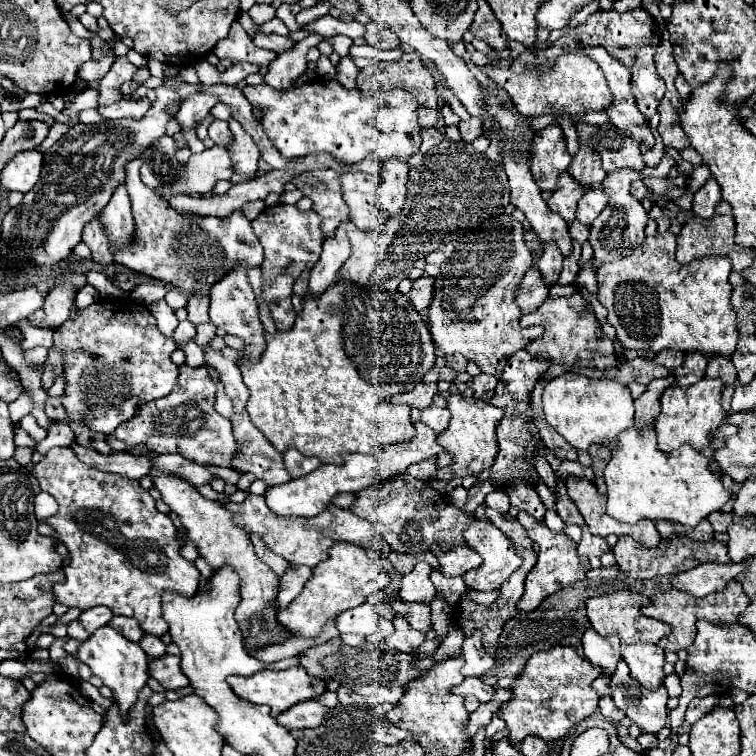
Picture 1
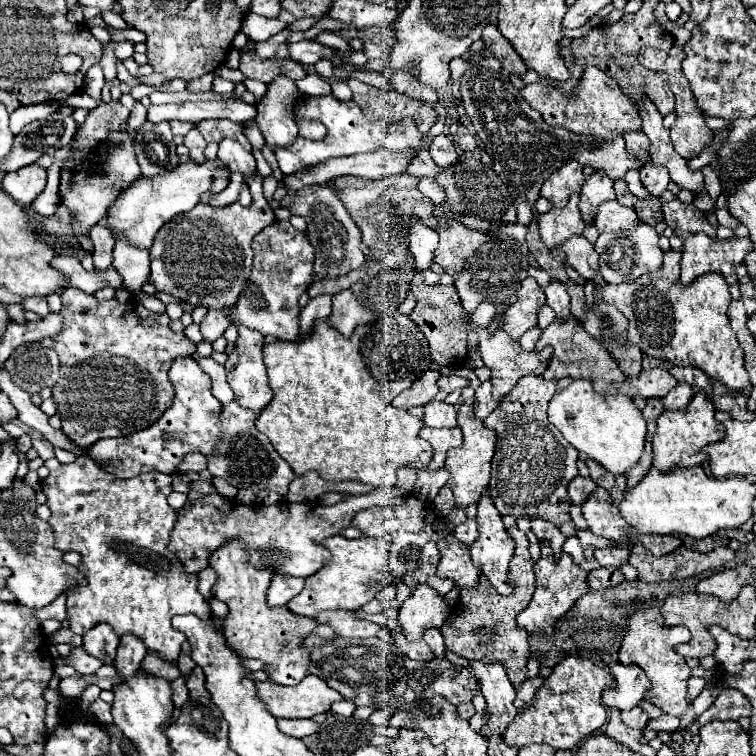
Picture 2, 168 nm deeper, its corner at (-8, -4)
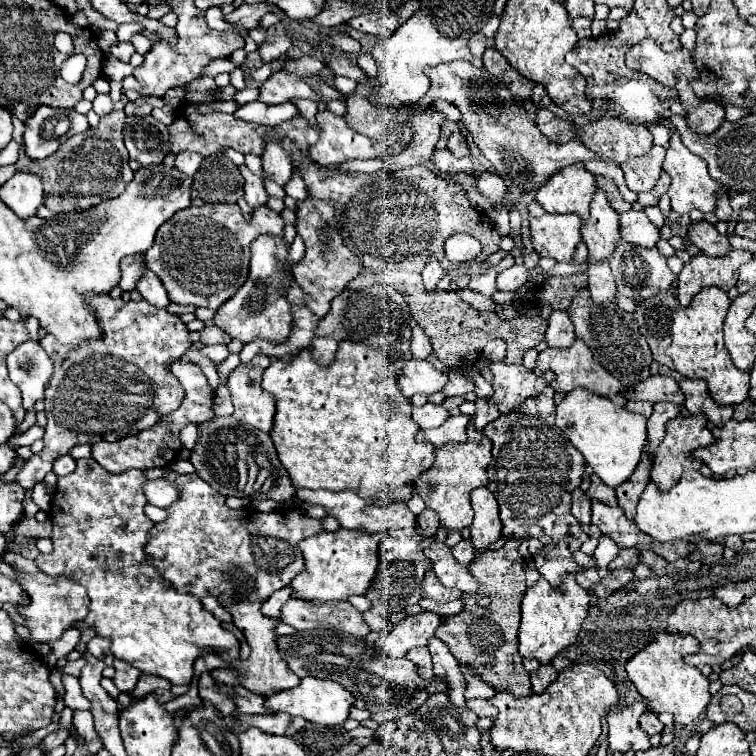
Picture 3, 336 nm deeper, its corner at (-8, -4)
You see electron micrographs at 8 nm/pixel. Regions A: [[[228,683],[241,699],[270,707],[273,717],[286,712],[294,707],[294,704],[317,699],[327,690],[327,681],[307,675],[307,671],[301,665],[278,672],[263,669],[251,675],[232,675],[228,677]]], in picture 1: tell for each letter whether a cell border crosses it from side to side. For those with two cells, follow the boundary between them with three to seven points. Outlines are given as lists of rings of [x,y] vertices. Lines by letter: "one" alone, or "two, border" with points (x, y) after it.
A: one

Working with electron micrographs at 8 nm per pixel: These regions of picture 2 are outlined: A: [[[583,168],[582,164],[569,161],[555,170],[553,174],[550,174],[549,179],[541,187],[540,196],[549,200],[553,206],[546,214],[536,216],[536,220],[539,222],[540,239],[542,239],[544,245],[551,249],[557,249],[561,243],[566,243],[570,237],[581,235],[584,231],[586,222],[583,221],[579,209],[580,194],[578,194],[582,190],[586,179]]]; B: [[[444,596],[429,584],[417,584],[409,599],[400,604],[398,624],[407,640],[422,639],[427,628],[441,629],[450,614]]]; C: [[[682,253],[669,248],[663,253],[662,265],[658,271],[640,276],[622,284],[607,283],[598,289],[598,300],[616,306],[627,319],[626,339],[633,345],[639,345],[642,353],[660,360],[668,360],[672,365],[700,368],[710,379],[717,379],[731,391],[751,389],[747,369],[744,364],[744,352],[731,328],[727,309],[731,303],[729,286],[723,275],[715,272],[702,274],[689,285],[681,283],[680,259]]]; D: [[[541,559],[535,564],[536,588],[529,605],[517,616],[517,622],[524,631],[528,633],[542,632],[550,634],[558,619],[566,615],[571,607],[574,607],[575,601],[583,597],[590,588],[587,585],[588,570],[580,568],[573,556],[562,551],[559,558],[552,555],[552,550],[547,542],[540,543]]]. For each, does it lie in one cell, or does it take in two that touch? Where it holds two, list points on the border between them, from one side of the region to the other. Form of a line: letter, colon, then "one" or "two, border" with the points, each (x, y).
A: two, border (577, 193), (574, 191), (564, 205), (553, 206)
B: one
C: one
D: one

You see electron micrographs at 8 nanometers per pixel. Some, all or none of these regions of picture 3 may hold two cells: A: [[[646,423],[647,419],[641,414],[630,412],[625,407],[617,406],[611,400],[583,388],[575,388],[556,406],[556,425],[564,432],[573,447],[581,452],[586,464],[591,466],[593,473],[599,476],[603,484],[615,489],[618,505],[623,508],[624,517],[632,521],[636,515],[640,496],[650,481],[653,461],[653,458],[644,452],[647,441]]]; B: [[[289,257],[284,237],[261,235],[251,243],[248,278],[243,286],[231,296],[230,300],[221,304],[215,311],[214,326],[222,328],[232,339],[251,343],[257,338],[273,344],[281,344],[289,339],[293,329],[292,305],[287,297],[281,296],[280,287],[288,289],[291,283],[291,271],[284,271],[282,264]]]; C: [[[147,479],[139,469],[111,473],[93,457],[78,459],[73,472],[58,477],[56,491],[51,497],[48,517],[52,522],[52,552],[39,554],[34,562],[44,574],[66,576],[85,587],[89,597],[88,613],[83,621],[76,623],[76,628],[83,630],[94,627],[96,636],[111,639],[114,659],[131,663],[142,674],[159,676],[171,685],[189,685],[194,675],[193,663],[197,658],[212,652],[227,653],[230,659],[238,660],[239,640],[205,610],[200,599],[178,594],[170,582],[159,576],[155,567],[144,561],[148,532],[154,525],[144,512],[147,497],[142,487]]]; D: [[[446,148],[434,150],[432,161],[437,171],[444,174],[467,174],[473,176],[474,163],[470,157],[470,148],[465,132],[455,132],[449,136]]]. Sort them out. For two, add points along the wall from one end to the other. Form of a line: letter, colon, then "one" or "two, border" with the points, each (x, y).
A: two, border (643, 451), (636, 467), (627, 479), (615, 489)
B: one
C: one
D: two, border (445, 148), (458, 157), (469, 157)

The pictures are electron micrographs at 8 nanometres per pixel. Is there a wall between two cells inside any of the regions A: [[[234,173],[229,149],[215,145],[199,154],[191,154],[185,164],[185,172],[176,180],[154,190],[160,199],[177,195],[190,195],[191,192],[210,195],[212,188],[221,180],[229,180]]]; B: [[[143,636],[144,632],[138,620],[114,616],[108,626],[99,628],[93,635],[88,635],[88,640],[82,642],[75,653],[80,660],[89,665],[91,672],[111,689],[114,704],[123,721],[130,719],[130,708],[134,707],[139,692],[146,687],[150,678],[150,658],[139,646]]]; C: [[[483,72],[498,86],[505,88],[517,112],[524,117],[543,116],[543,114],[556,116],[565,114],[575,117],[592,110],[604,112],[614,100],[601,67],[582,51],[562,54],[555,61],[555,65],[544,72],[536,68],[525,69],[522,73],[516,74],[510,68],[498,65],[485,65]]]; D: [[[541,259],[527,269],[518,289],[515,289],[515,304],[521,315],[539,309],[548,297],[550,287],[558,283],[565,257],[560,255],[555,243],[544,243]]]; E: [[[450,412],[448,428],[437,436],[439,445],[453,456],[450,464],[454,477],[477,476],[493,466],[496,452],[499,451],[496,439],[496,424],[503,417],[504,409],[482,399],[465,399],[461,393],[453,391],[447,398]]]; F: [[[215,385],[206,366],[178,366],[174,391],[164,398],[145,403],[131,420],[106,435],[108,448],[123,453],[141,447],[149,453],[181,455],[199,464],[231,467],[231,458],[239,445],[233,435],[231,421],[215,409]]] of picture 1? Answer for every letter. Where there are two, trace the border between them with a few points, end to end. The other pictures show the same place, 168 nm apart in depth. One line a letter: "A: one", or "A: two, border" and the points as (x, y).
A: one
B: two, border (108, 626), (115, 629), (126, 639), (138, 643)
C: one
D: two, border (534, 266), (537, 268), (542, 280), (549, 287)
E: one
F: one

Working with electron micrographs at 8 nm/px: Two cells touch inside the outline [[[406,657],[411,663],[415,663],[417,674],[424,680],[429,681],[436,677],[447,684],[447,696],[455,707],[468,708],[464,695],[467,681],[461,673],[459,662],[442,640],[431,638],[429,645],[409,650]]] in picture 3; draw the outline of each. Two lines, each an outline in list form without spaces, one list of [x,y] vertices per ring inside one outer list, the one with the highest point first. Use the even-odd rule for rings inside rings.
[[[434,637],[429,640],[426,648],[431,655],[433,675],[447,684],[447,696],[451,699],[451,703],[458,708],[468,708],[464,695],[467,681],[461,673],[459,662],[449,652],[449,647],[442,640]]]
[[[415,647],[409,650],[406,657],[411,663],[415,663],[415,666],[417,666],[417,674],[421,678],[428,681],[433,679],[432,659],[429,649],[426,647]]]

